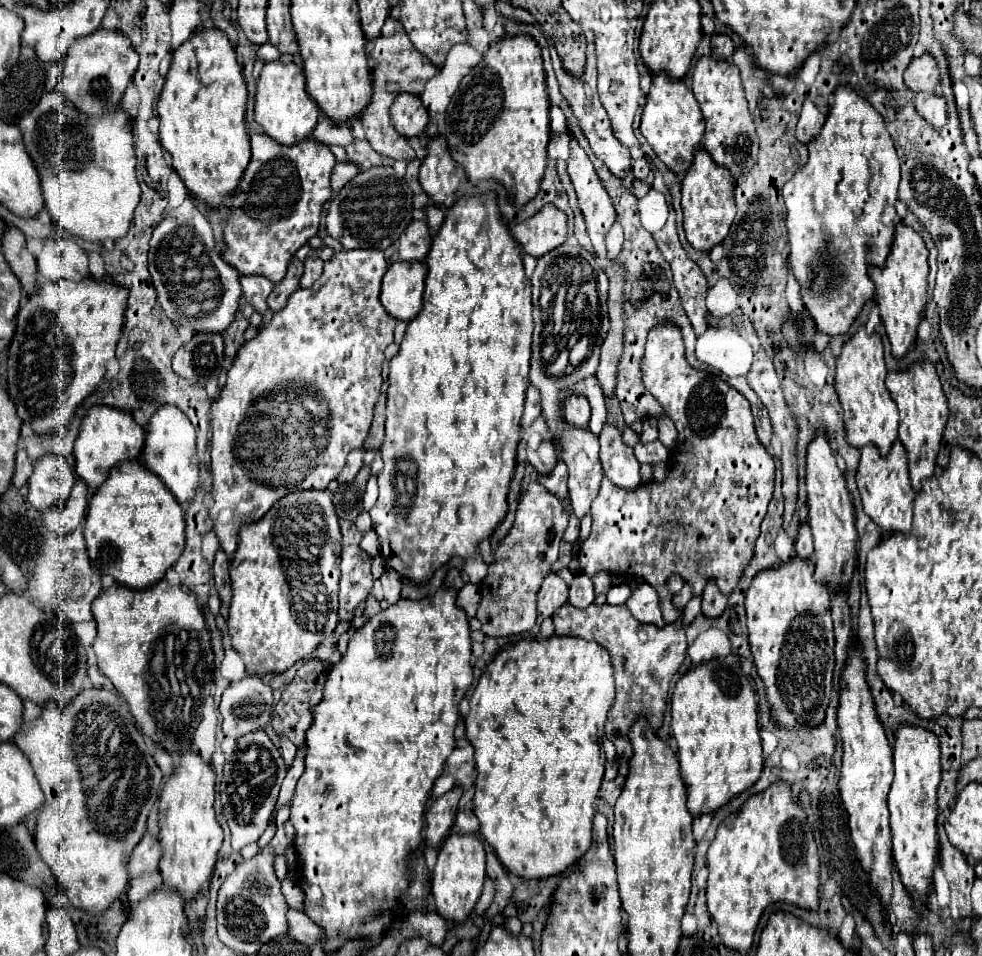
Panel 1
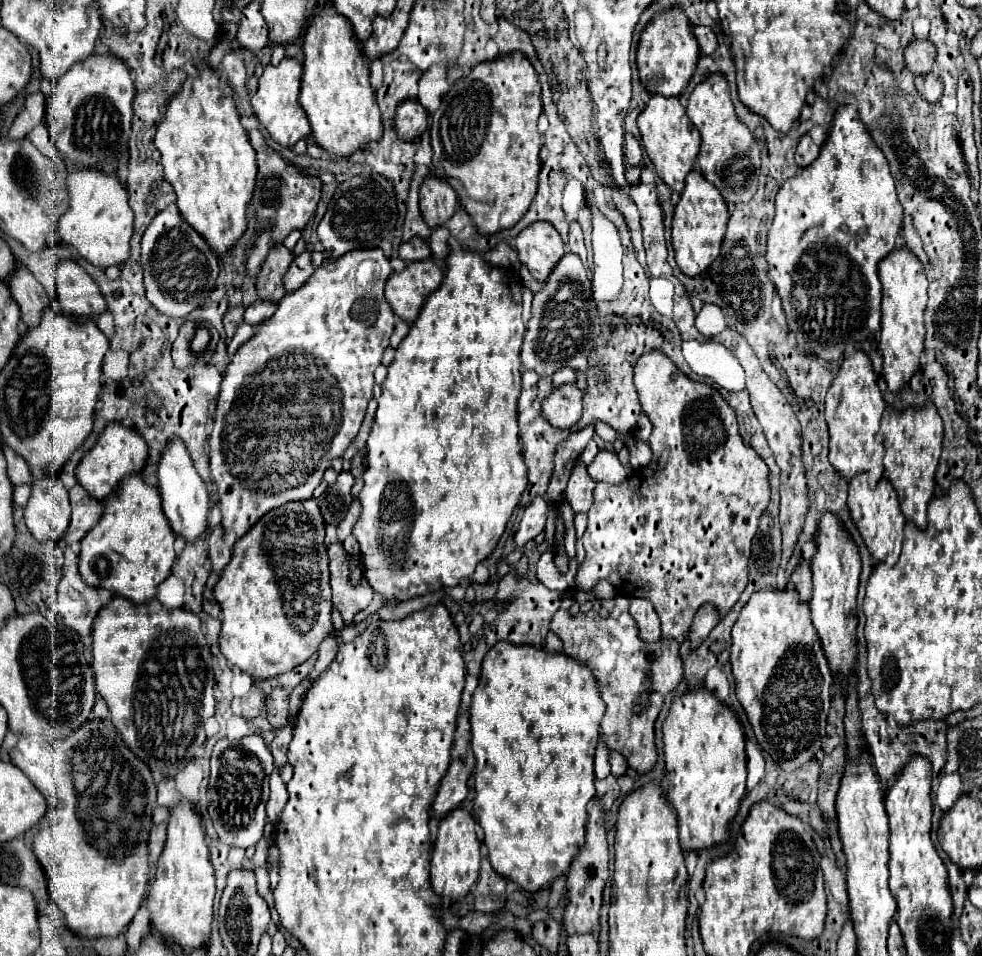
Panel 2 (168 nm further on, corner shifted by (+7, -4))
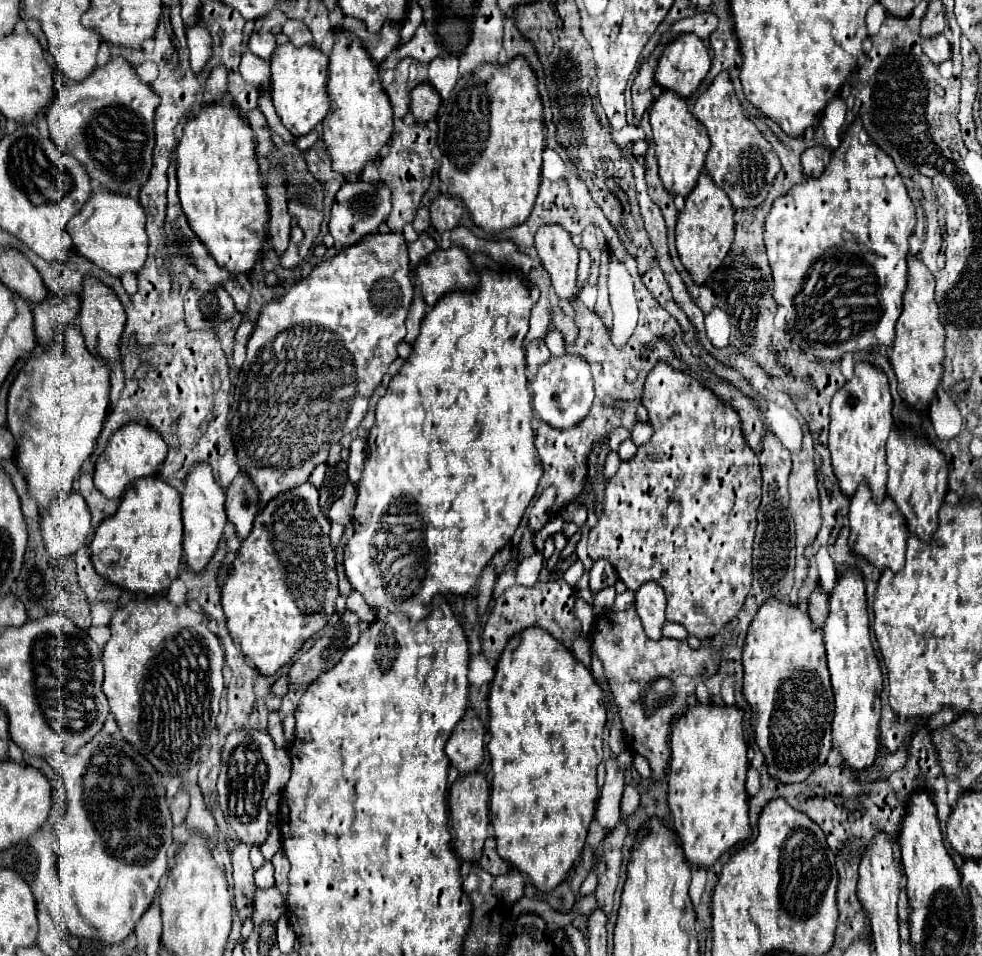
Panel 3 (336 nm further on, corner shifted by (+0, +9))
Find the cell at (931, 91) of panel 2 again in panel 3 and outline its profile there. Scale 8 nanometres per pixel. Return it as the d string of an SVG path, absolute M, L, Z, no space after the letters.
M944 35L932 37L932 39L924 41L922 43L922 49L924 49L924 55L928 55L928 59L934 65L940 65L946 59L950 59L950 43L948 43L948 39Z

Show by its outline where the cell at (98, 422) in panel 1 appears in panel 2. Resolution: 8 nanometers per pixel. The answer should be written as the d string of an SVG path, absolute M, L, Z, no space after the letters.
M111 422L103 430L103 434L99 436L99 440L91 448L91 452L85 454L85 458L79 462L75 474L77 474L79 484L85 490L89 490L89 494L93 494L93 498L105 500L117 488L121 478L125 478L129 474L139 474L143 470L145 458L147 458L145 440L135 430L125 428L119 422Z

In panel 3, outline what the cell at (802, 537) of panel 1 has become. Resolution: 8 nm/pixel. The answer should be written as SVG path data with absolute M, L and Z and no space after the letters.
M816 587L812 591L810 603L808 603L808 613L810 613L810 619L814 621L816 627L824 625L824 617L828 615L828 597L822 587Z

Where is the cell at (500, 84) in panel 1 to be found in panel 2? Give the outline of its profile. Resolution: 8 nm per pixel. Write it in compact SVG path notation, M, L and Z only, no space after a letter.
M521 52L477 64L467 78L453 84L433 114L429 130L433 146L433 176L453 182L451 186L457 192L459 202L471 216L479 234L495 234L499 230L513 228L529 208L541 170L541 134L537 132L539 116L541 86L533 64Z

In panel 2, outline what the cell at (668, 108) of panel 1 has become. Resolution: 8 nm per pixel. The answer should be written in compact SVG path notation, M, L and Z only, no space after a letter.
M653 94L645 106L645 110L637 118L639 130L641 130L641 142L657 170L657 176L675 192L681 194L685 186L685 176L695 168L695 160L699 154L699 132L691 124L691 120L685 114L685 108L681 106L679 98L665 98L661 94Z

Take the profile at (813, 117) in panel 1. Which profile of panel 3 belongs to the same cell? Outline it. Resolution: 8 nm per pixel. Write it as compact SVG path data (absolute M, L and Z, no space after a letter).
M816 145L802 153L802 167L806 177L820 175L824 171L824 165L826 165L826 149L822 145Z

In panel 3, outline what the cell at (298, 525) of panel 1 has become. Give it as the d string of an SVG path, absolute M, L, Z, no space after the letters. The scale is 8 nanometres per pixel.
M312 483L274 497L254 519L250 535L242 541L232 569L222 585L222 607L228 617L228 631L242 653L254 661L262 675L274 675L296 651L318 631L322 631L334 613L338 597L336 559L330 545L330 523L320 511L318 489Z

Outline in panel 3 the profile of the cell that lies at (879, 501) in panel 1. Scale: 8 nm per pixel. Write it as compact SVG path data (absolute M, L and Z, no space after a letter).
M860 483L850 499L850 547L854 553L864 555L872 565L880 569L892 569L894 573L904 567L908 527L904 515L892 503L892 497L884 497L880 503L874 501L872 491L866 483Z

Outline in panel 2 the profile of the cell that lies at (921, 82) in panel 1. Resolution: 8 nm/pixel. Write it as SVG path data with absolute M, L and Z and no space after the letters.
M921 38L921 40L913 40L909 42L909 46L905 48L905 62L909 66L909 70L919 76L919 74L929 74L933 60L935 60L935 46L929 38Z

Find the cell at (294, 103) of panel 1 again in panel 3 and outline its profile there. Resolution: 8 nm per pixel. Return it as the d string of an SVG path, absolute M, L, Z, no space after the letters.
M292 43L280 45L272 55L272 77L270 77L270 95L282 125L296 137L306 135L314 129L328 113L330 101L324 89L326 69L328 69L328 55L324 55L314 45L294 47Z

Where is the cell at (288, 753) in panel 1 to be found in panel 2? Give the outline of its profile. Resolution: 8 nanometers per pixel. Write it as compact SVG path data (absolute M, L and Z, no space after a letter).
M283 686L273 688L271 694L267 696L265 710L267 710L267 718L273 724L273 728L281 728L289 714L289 690Z

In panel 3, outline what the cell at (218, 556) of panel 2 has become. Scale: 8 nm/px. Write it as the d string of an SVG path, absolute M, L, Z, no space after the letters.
M238 473L232 485L226 489L226 517L234 525L240 539L246 539L256 515L256 489L248 485L248 479Z

